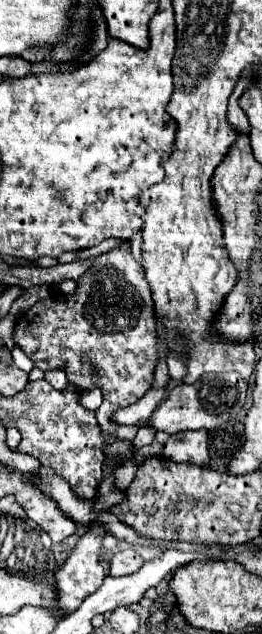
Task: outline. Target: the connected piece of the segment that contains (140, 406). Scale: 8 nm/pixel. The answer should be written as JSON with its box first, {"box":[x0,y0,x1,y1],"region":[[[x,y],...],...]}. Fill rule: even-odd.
{"box":[111,388,165,424],"region":[[[165,388],[163,390],[149,390],[145,394],[143,400],[127,406],[127,408],[121,408],[119,412],[113,412],[111,414],[111,420],[115,424],[139,424],[141,420],[147,420],[149,414],[159,406],[159,402],[165,398]]]}

